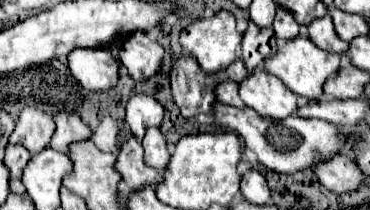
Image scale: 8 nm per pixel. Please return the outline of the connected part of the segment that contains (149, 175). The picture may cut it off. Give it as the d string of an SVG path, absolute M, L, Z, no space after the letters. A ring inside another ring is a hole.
M129 138L127 142L121 144L119 156L117 156L117 162L115 162L115 170L123 176L123 180L133 190L143 188L145 184L155 186L163 178L163 174L159 174L159 170L149 168L149 166L143 164L141 154L143 154L141 142L137 138Z

